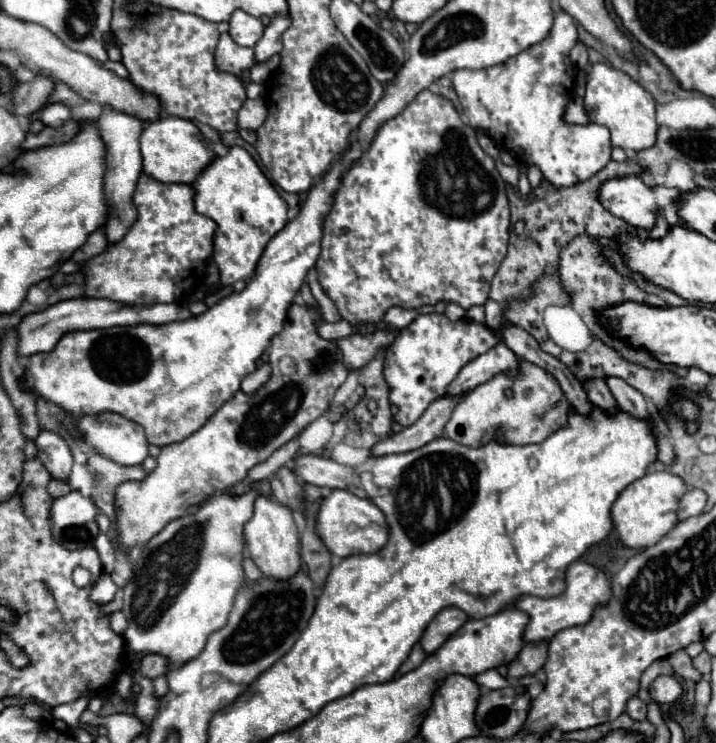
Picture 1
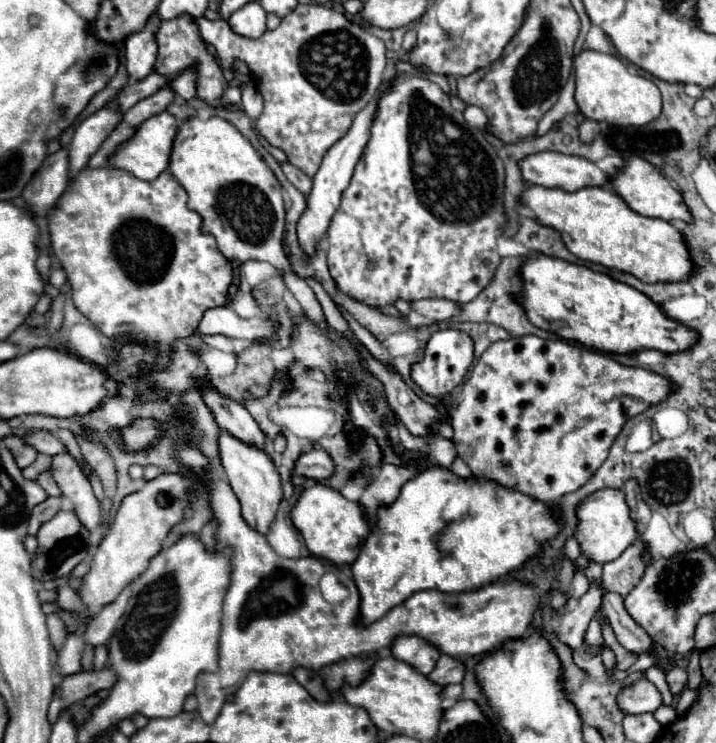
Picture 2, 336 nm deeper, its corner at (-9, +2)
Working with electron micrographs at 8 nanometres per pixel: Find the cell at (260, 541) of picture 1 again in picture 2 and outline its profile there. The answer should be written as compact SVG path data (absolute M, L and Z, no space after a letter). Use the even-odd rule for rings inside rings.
M221 431L219 435L219 451L221 451L221 467L225 471L225 477L233 489L233 493L237 495L239 503L241 503L241 513L245 523L255 529L261 535L267 535L271 529L271 523L275 521L275 515L279 511L281 499L283 499L283 487L281 487L281 479L279 473L273 465L273 461L267 457L265 451L245 445L241 441L237 441L235 437L227 435L225 431Z

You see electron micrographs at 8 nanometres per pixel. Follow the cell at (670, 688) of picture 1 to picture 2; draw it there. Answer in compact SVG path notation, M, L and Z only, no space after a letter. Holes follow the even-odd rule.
M645 677L639 679L635 685L631 685L629 689L623 689L617 699L619 699L619 707L625 713L633 713L633 715L653 713L661 705L661 693Z

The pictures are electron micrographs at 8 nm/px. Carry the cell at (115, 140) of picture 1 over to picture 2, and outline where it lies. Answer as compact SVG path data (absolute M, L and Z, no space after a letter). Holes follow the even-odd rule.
M151 15L143 31L125 39L125 67L131 81L141 81L153 71L157 59L155 31L159 29L159 25L161 21L157 19L157 15Z

